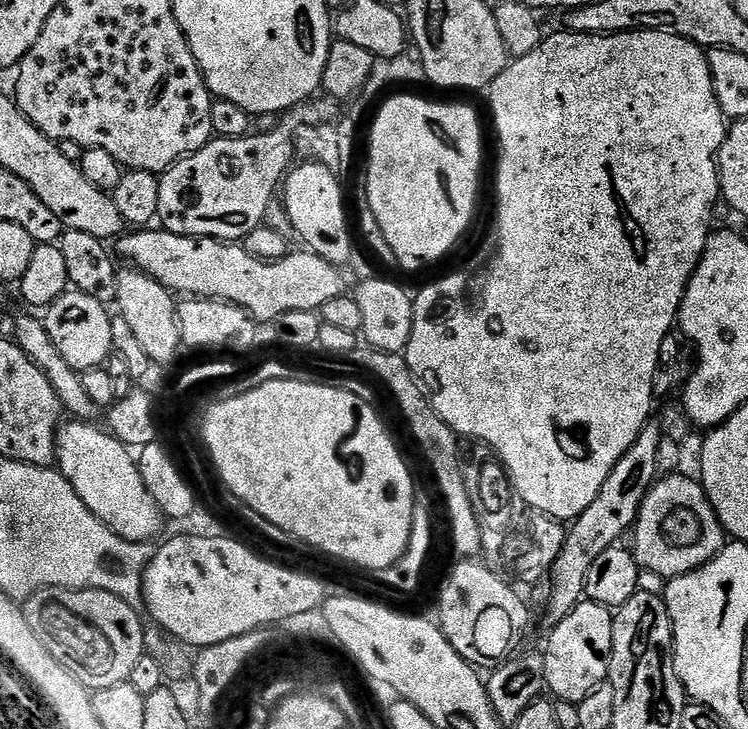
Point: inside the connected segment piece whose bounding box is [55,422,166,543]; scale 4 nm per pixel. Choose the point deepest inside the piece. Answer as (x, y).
(107, 478)

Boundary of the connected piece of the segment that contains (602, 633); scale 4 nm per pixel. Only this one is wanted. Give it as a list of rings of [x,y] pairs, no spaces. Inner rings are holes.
[[[585,599],[562,622],[551,625],[552,633],[548,636],[548,645],[542,648],[544,653],[544,683],[547,691],[556,700],[565,700],[578,705],[594,686],[605,683],[608,678],[608,663],[612,657],[612,617],[613,613],[603,604],[596,604],[593,600]]]

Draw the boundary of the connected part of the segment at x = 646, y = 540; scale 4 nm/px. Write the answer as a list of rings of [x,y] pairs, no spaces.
[[[668,474],[657,479],[652,489],[646,494],[640,513],[636,516],[636,523],[630,532],[630,537],[632,536],[630,551],[636,557],[636,563],[641,568],[654,570],[654,574],[665,578],[698,570],[706,562],[715,558],[726,543],[724,527],[720,525],[720,520],[712,509],[712,503],[708,501],[708,496],[704,493],[704,485],[699,479],[692,477],[691,480],[688,476],[680,475]]]

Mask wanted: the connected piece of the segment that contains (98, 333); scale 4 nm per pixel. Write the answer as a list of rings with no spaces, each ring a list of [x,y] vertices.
[[[69,290],[46,309],[42,319],[46,334],[50,334],[50,342],[58,346],[58,354],[62,354],[66,362],[70,362],[74,371],[83,374],[91,368],[104,366],[113,355],[112,316],[109,309],[98,302],[98,298]]]

